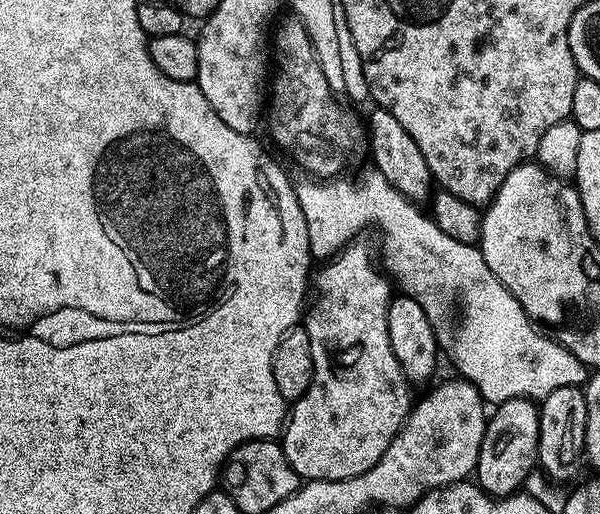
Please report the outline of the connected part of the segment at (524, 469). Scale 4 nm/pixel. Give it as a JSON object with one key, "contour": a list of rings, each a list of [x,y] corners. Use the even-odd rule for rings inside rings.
{"contour":[[[518,397],[517,399],[503,399],[487,419],[487,430],[483,433],[479,458],[475,464],[474,476],[479,488],[493,498],[509,497],[524,488],[527,477],[537,465],[539,451],[539,405],[534,400]]]}

